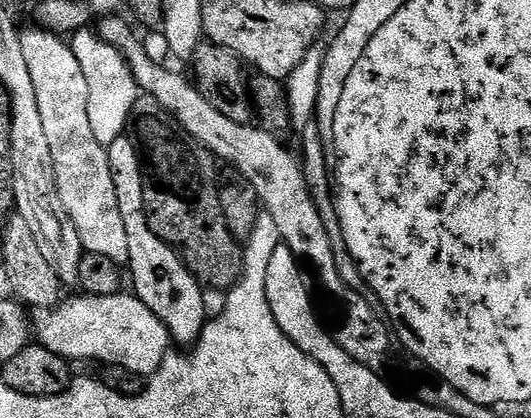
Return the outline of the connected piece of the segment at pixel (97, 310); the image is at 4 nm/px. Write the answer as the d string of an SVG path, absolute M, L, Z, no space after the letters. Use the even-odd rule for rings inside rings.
M78 294L72 300L64 299L54 308L41 308L33 316L33 336L44 348L53 350L53 354L64 356L68 362L75 360L96 360L99 366L112 364L121 366L138 376L149 378L165 362L165 354L172 351L173 341L165 322L145 306L134 294L118 296L89 296Z

